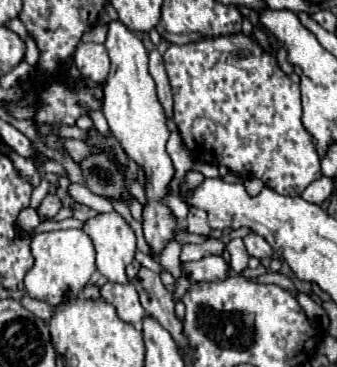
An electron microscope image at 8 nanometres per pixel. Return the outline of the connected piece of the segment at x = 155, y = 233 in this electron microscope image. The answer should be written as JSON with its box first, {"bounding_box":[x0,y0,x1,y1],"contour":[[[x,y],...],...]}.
{"bounding_box":[102,20,176,254],"contour":[[[120,20],[108,22],[108,36],[104,42],[108,56],[112,60],[112,70],[104,82],[104,106],[102,112],[108,120],[108,126],[112,134],[120,140],[124,152],[144,168],[146,174],[146,196],[148,206],[144,208],[144,236],[152,250],[160,254],[168,242],[174,238],[176,230],[176,218],[160,204],[160,198],[166,196],[170,178],[174,178],[174,166],[170,162],[170,156],[166,154],[166,142],[168,142],[168,128],[166,128],[166,116],[162,114],[162,106],[156,96],[156,86],[152,76],[148,74],[148,52],[140,38],[130,32]]]}

